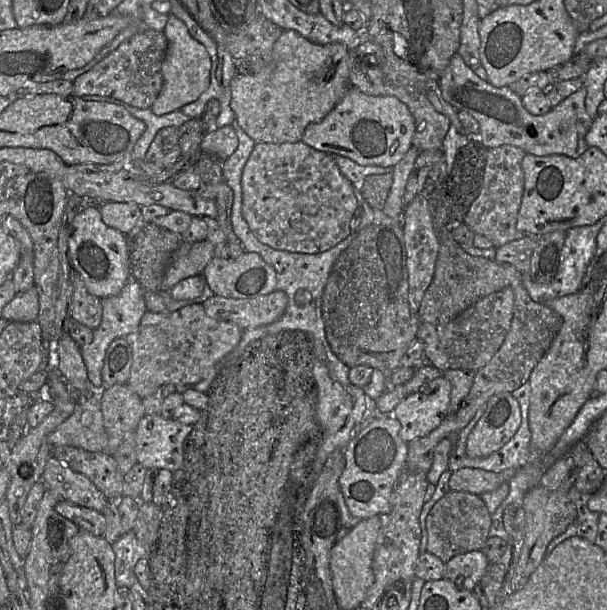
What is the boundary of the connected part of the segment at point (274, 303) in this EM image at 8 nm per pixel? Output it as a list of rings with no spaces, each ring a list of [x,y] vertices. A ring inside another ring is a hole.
[[[275,290],[272,293],[249,299],[233,299],[214,295],[202,303],[208,316],[236,324],[242,330],[271,324],[282,317],[288,304],[285,292]]]

